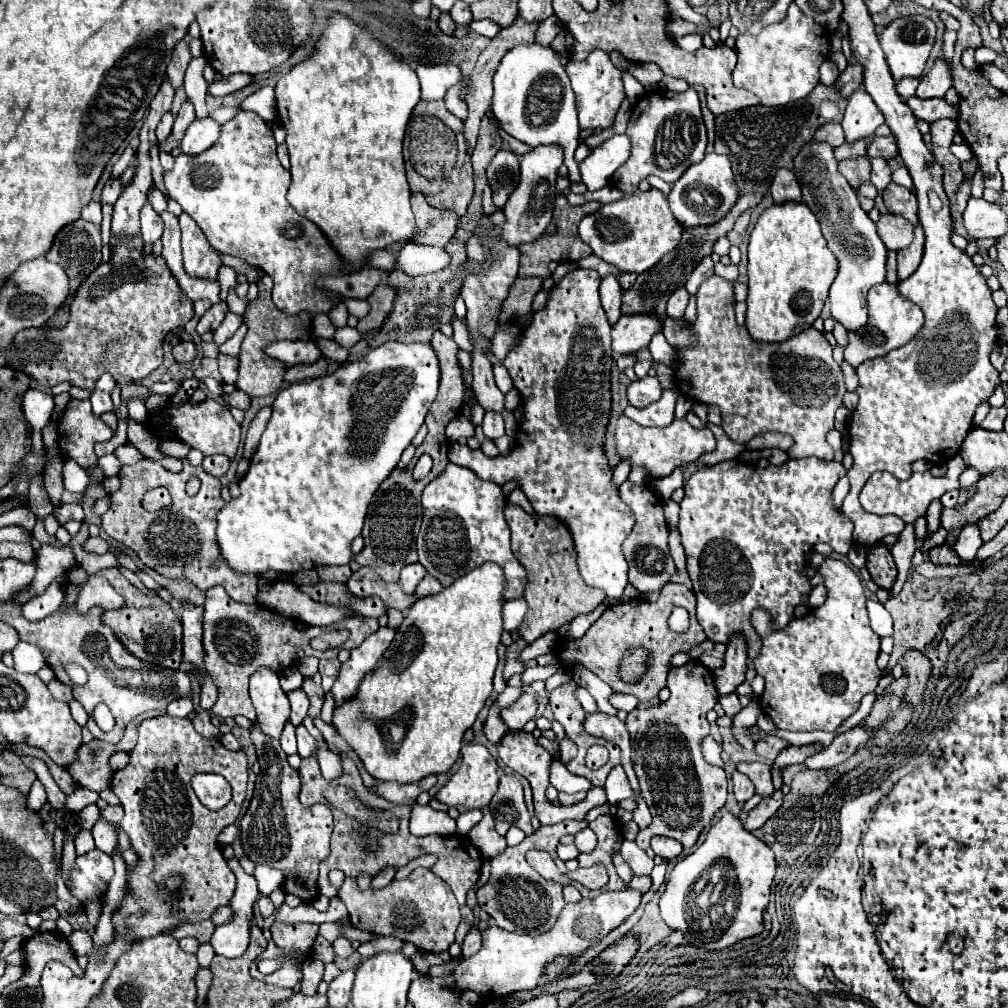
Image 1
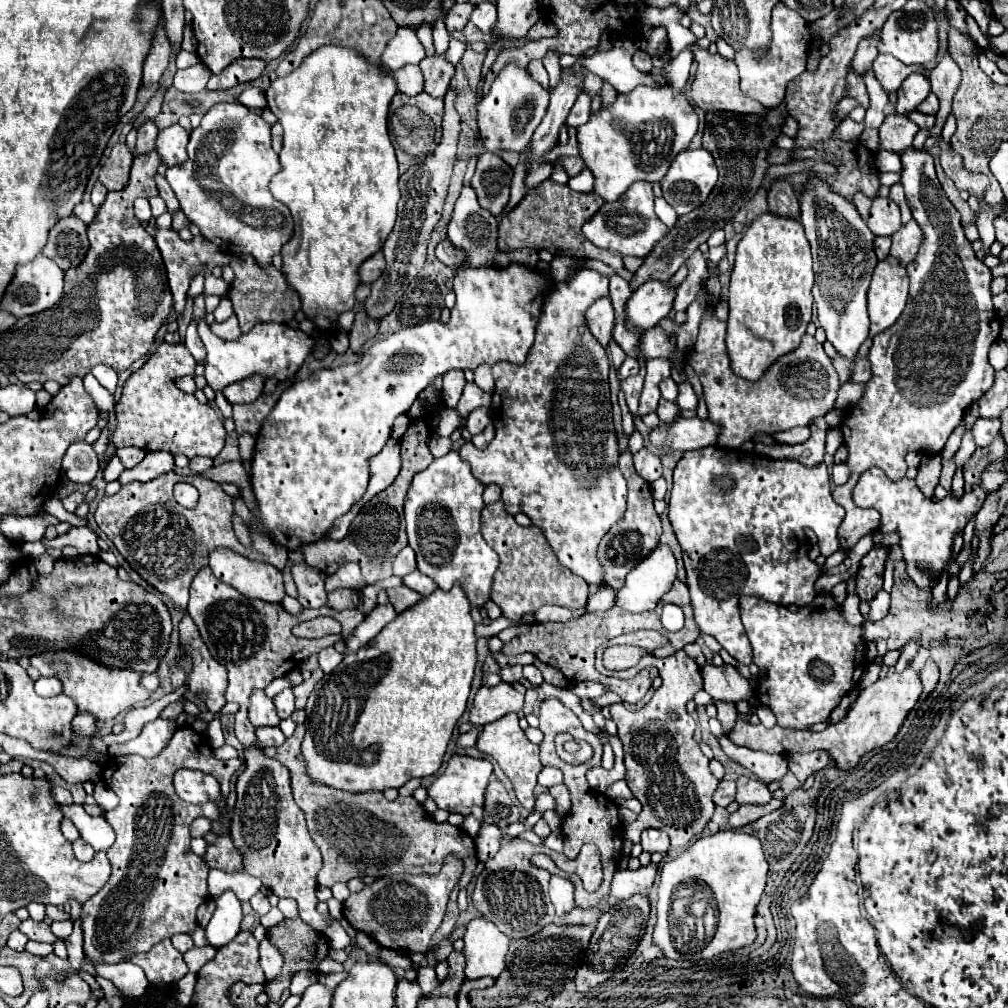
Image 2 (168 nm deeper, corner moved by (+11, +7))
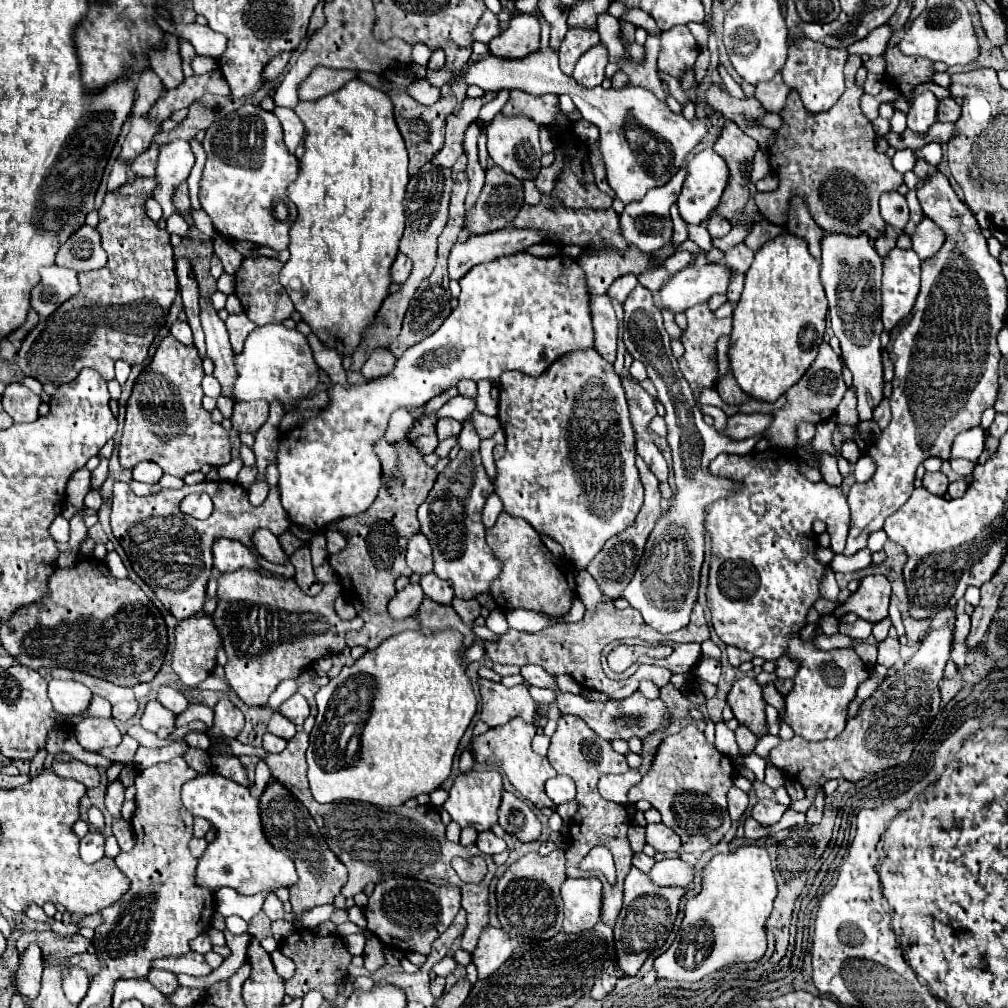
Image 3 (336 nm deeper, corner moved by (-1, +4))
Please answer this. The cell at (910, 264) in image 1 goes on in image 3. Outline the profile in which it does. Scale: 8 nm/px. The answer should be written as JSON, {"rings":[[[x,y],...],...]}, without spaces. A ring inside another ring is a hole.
{"rings":[[[925,216],[919,222],[919,226],[917,226],[915,234],[911,236],[911,240],[913,240],[913,250],[917,252],[917,256],[921,260],[925,260],[925,258],[931,258],[935,252],[939,252],[939,248],[945,242],[945,234],[941,232],[941,228],[933,220],[929,220]]]}

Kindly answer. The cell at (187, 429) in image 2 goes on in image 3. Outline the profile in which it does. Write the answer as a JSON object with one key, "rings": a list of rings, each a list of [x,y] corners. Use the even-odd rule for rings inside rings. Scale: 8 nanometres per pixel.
{"rings":[[[167,334],[153,360],[135,380],[127,400],[127,416],[119,446],[119,462],[125,470],[133,470],[139,462],[149,460],[163,468],[165,474],[185,478],[201,470],[201,466],[223,466],[231,460],[227,430],[209,420],[209,412],[201,406],[203,398],[203,366],[195,346],[185,346]]]}

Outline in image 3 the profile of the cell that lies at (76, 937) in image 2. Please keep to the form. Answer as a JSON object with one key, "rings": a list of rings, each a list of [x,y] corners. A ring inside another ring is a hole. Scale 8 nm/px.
{"rings":[[[81,968],[65,970],[63,990],[65,990],[65,996],[71,1004],[79,1004],[85,998],[87,986],[89,986],[89,974],[85,970],[81,970]]]}

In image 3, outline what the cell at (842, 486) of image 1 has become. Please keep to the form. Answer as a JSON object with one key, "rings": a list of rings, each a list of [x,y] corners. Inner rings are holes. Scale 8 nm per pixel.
{"rings":[[[863,454],[863,456],[857,460],[855,470],[853,470],[855,480],[857,480],[857,482],[865,482],[865,480],[869,480],[869,478],[873,476],[873,472],[875,472],[875,464],[873,464],[873,460],[871,460],[867,454]]]}

